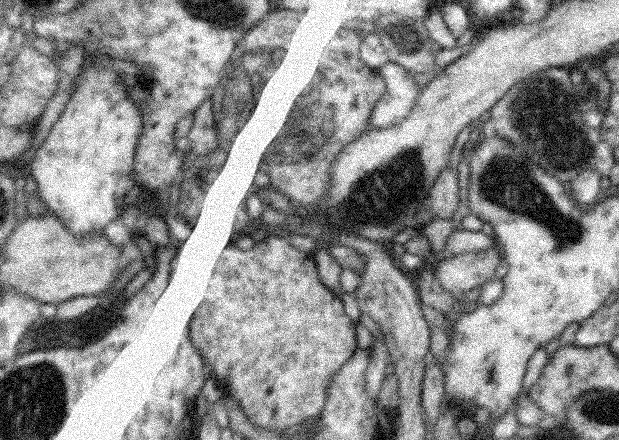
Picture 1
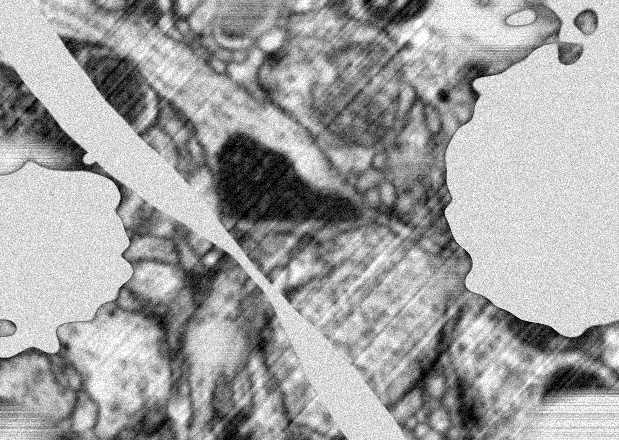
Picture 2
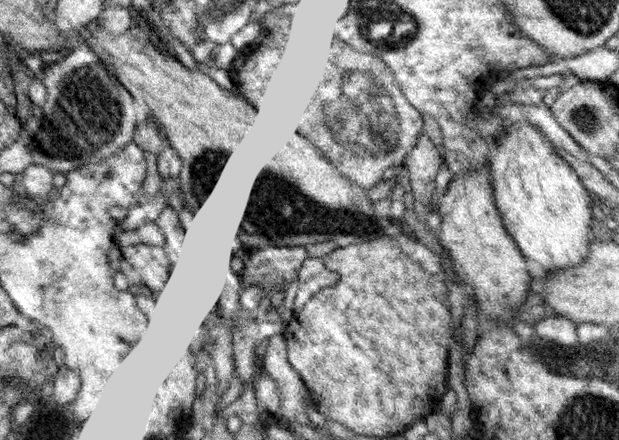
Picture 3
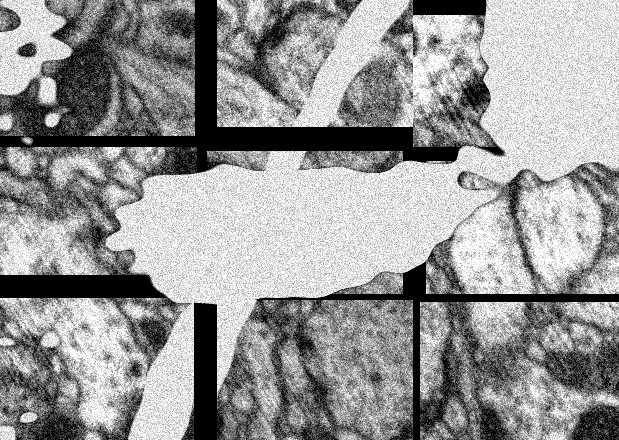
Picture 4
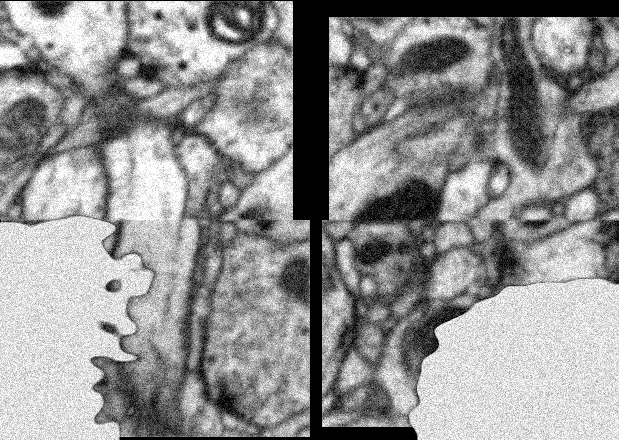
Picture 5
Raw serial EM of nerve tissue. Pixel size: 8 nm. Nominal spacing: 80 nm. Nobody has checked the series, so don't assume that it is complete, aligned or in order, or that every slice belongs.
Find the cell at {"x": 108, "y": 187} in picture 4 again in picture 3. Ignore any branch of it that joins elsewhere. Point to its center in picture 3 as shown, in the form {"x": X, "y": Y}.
{"x": 138, "y": 217}

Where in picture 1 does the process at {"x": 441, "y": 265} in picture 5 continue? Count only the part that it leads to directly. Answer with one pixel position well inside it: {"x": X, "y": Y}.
{"x": 457, "y": 275}

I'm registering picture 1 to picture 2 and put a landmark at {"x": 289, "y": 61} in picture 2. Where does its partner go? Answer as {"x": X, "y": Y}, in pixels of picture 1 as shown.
{"x": 354, "y": 78}

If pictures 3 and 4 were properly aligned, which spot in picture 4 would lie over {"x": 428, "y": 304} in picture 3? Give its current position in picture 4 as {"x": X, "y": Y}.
{"x": 437, "y": 312}

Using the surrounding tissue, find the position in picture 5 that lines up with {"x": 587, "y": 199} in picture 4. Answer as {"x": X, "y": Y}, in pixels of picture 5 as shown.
{"x": 42, "y": 179}

